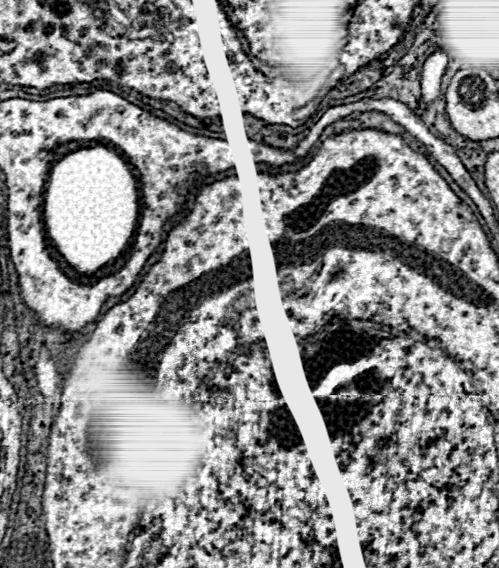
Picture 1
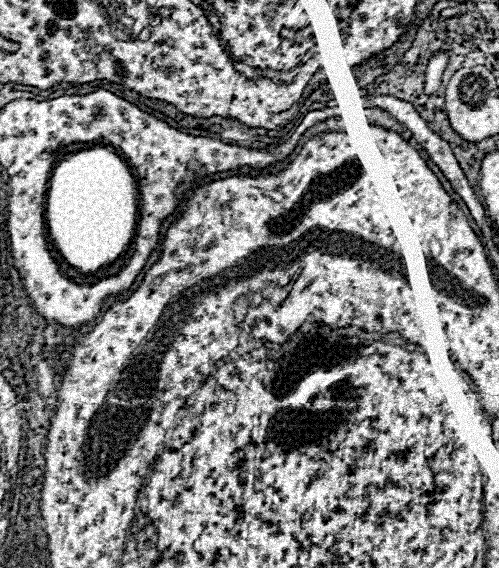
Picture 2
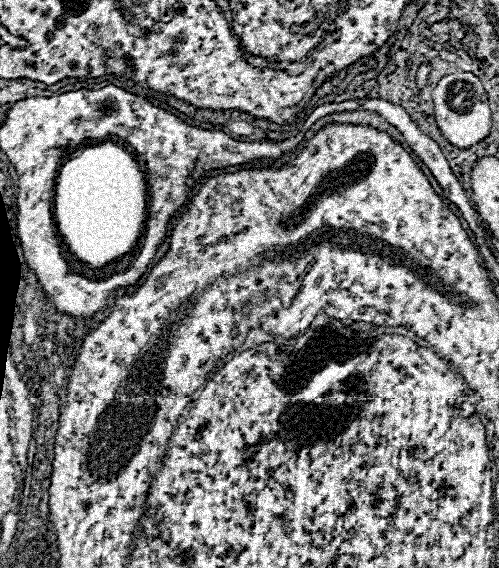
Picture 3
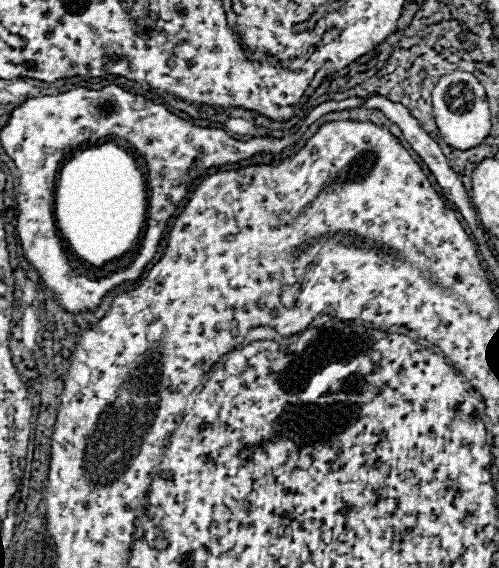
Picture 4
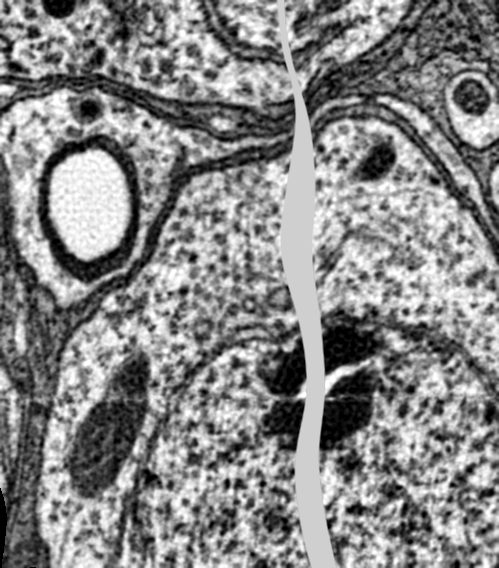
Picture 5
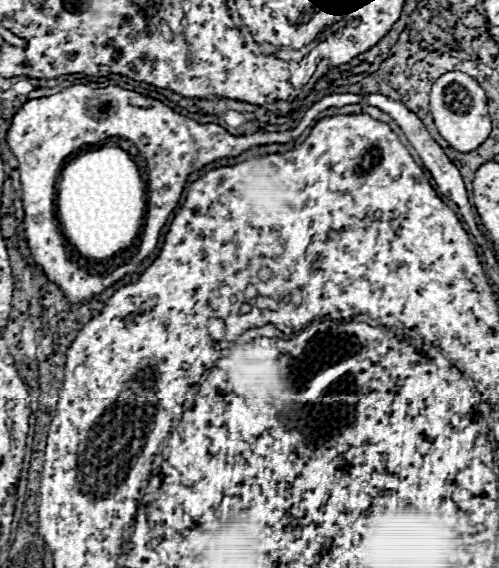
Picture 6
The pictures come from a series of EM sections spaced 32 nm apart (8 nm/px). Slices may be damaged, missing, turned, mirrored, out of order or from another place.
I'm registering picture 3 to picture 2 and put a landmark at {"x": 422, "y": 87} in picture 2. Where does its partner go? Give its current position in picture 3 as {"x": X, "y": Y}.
{"x": 411, "y": 92}

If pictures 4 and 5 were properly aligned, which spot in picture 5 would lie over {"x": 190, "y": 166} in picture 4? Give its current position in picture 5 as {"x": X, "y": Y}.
{"x": 175, "y": 167}

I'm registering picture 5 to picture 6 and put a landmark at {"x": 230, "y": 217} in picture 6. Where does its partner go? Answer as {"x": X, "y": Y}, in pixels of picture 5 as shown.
{"x": 217, "y": 218}

